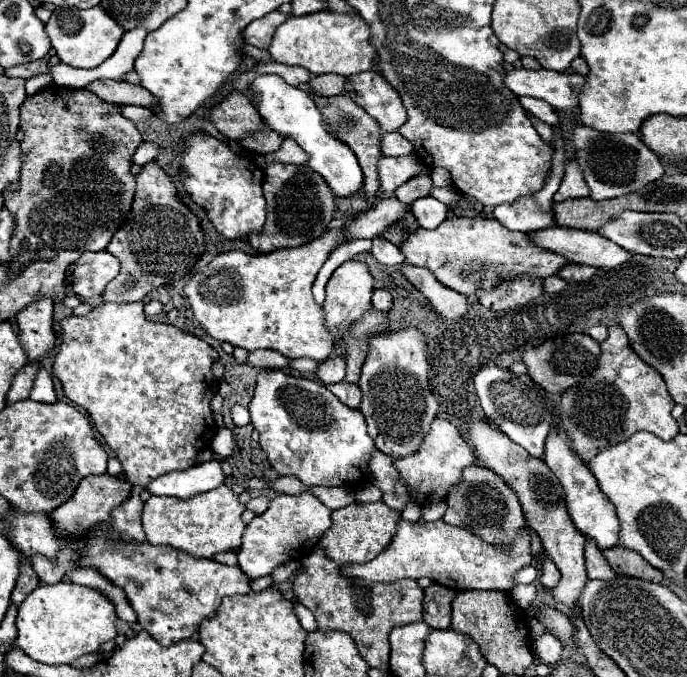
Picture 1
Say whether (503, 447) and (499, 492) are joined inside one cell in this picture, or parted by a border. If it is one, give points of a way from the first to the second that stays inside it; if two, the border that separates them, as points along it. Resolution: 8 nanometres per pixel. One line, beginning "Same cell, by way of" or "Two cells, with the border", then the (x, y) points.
Two cells, with the border (479, 463), (499, 475), (517, 494), (524, 518), (526, 518), (526, 524)

